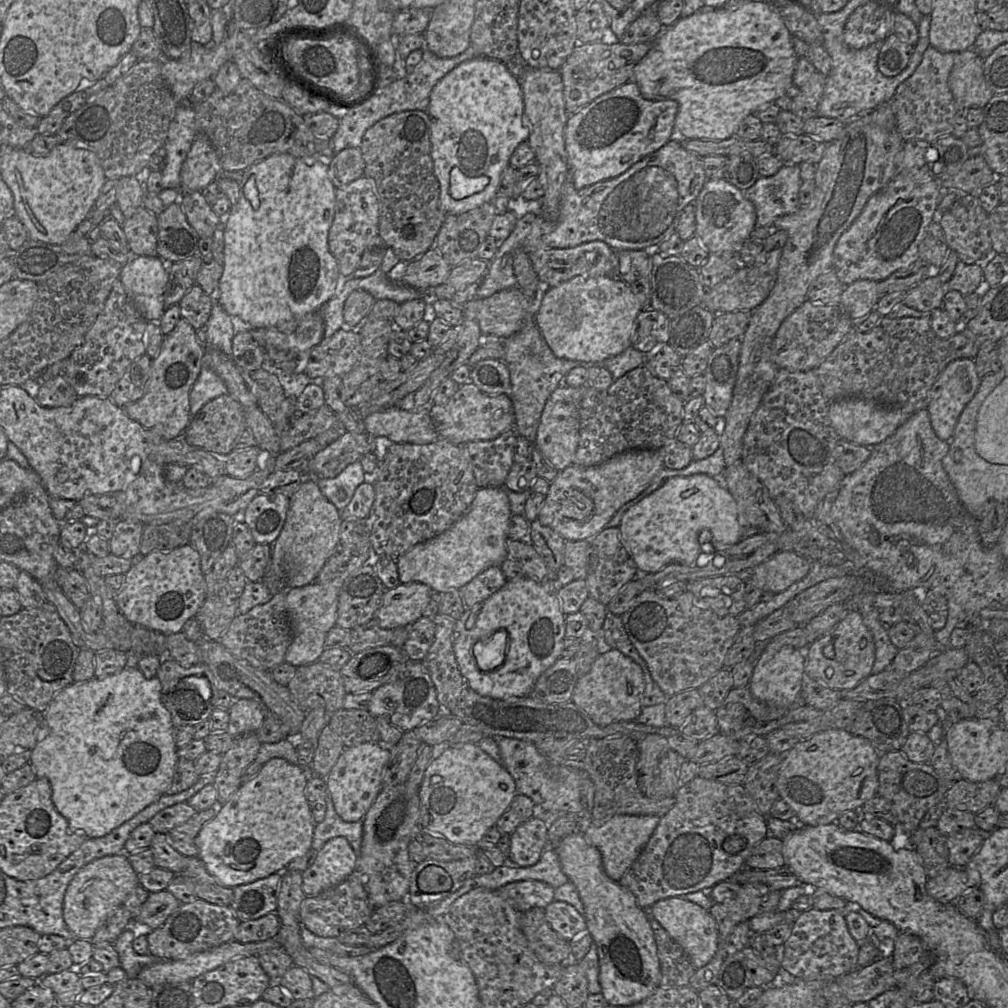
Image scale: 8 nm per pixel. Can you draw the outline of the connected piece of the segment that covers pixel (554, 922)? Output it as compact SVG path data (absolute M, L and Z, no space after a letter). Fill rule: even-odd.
M554 901L550 903L545 908L545 913L546 919L553 930L569 942L587 932L584 915L566 902Z

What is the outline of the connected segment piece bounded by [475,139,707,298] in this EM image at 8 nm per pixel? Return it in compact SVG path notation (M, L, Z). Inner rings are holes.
M671 139L623 174L580 190L574 187L568 166L558 219L549 222L540 214L533 213L526 213L519 218L509 237L499 242L486 273L475 286L475 295L477 298L486 298L517 286L513 255L518 249L528 254L537 250L568 249L602 241L614 251L658 251L659 244L676 232L683 209L695 201L706 181L702 157L686 150L677 139Z

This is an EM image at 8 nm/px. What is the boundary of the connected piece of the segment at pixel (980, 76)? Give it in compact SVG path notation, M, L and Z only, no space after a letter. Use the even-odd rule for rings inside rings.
M973 48L956 53L954 65L948 78L948 85L958 112L966 111L971 107L984 108L994 95L985 81L983 63L984 59Z

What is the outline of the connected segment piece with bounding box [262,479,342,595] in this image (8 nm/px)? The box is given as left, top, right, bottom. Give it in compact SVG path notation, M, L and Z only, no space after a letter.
M306 479L290 497L284 525L272 544L270 564L262 578L272 595L314 583L340 542L340 511L321 493L317 481Z

